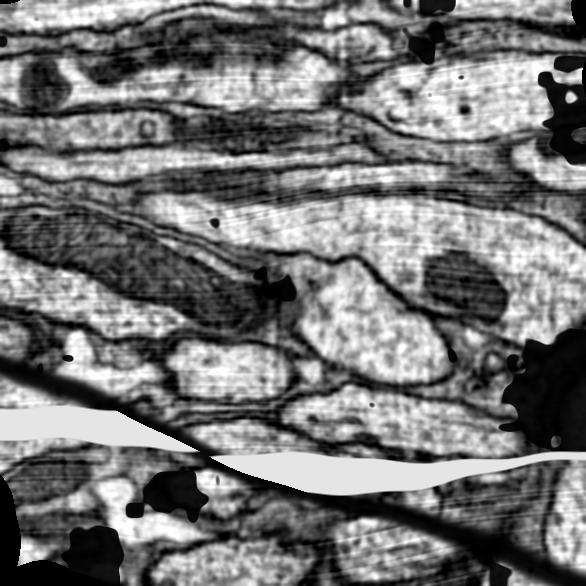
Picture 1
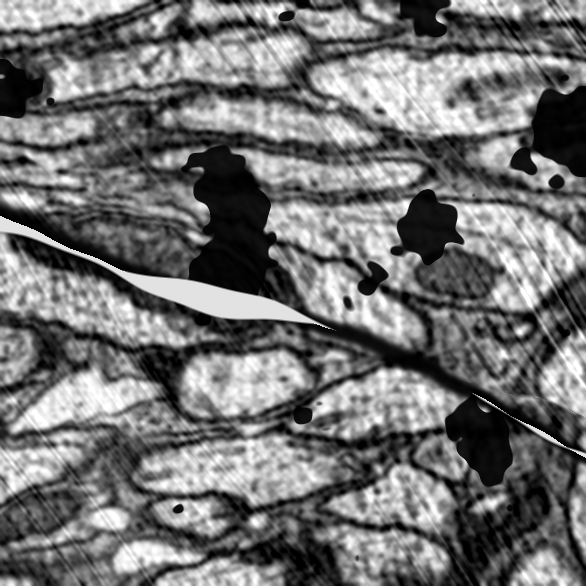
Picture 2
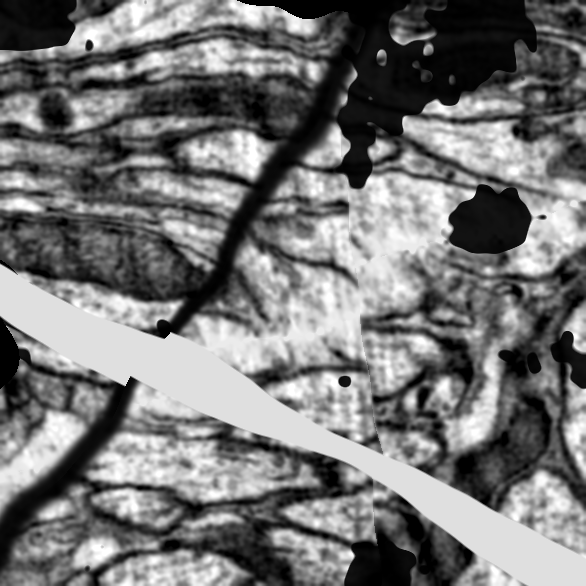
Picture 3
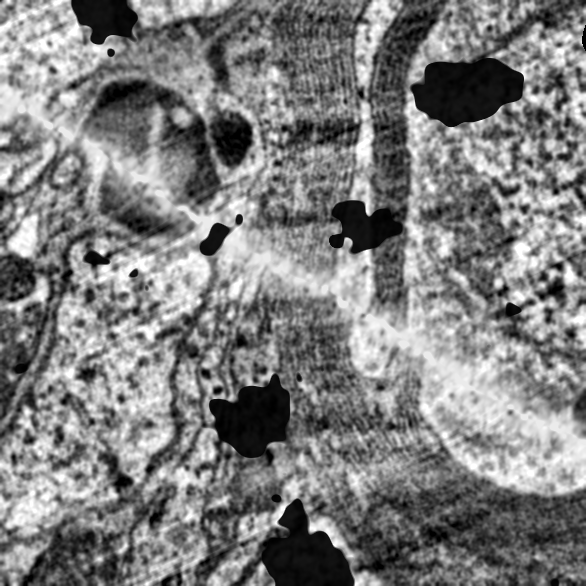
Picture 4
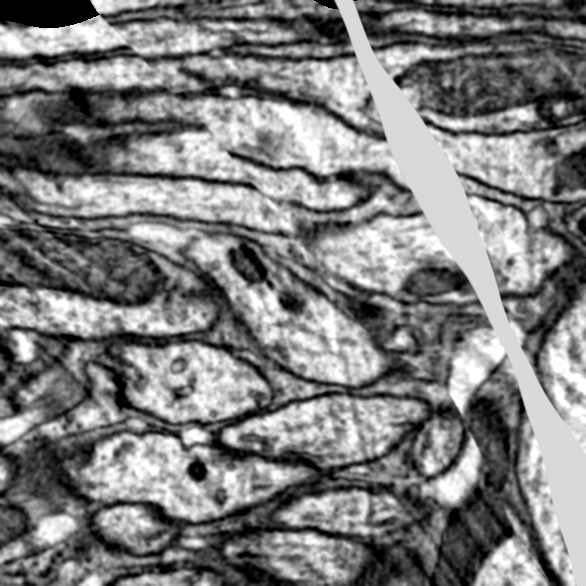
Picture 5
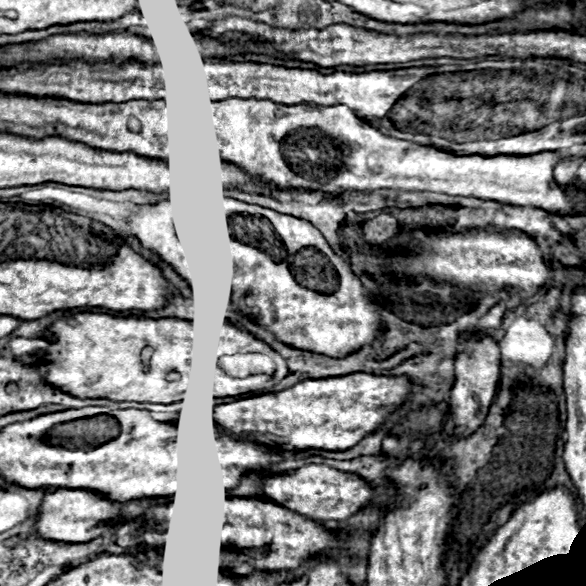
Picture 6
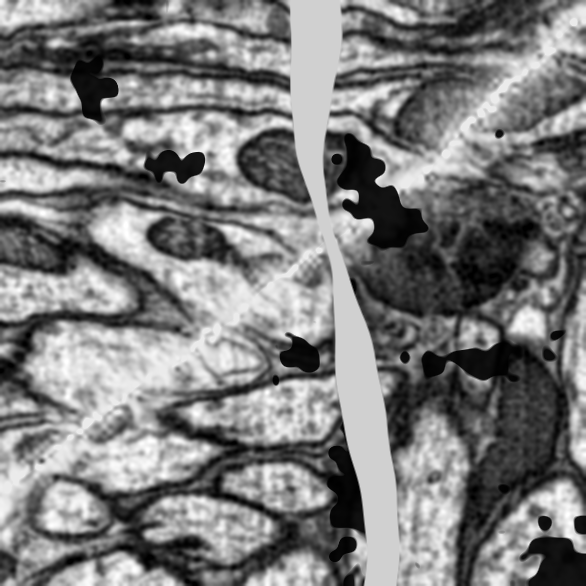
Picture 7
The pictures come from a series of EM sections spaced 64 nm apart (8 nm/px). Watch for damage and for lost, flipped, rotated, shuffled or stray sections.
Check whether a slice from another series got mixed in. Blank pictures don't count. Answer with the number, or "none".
4

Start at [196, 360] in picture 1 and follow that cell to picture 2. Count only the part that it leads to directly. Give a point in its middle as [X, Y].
[211, 387]

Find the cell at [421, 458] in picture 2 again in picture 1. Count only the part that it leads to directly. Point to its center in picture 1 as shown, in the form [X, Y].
[424, 501]

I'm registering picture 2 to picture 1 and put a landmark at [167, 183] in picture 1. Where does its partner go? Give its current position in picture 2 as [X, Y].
[156, 164]

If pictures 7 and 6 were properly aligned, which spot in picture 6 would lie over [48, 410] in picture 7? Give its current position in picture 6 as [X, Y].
[47, 401]

